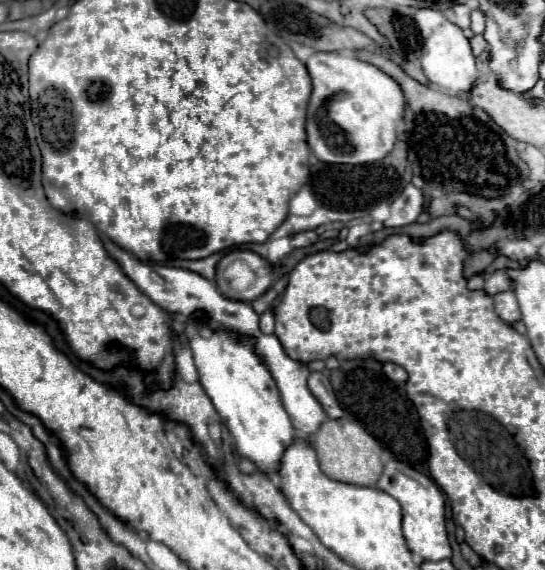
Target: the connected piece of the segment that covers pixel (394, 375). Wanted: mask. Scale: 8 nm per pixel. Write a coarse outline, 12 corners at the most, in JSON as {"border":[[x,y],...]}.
{"border":[[385,363],[383,373],[395,383],[407,381],[407,371],[395,363]]}

